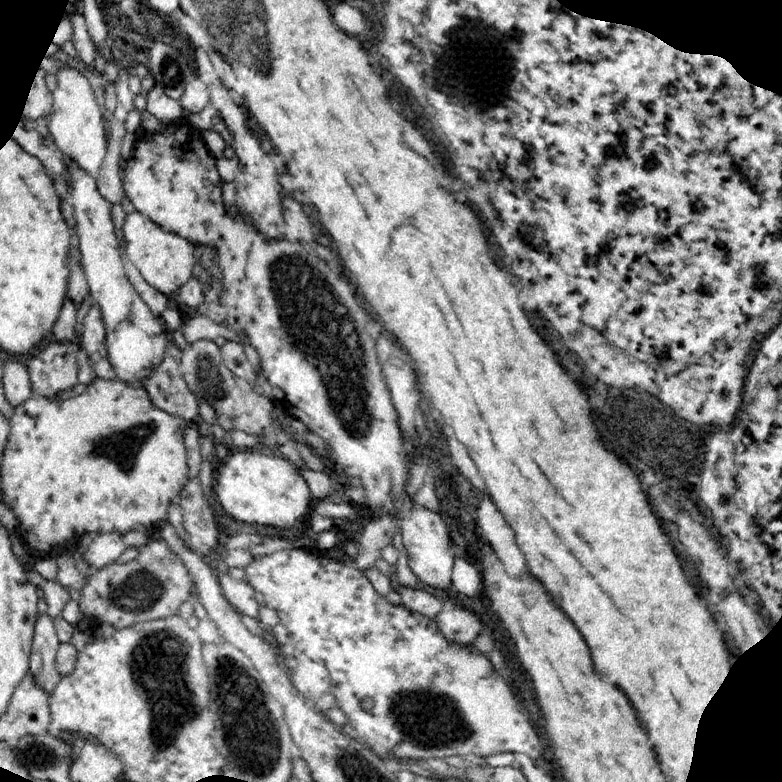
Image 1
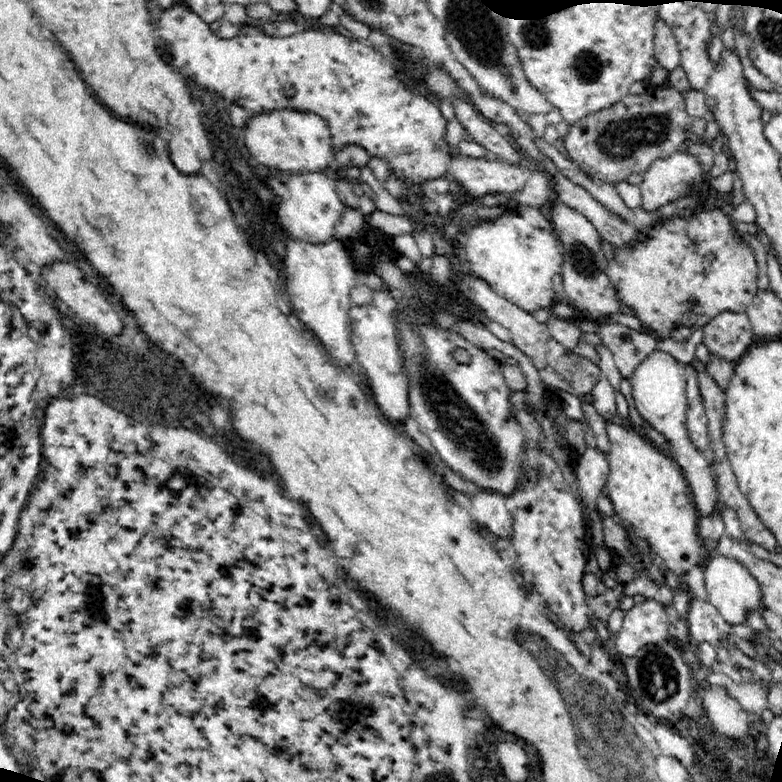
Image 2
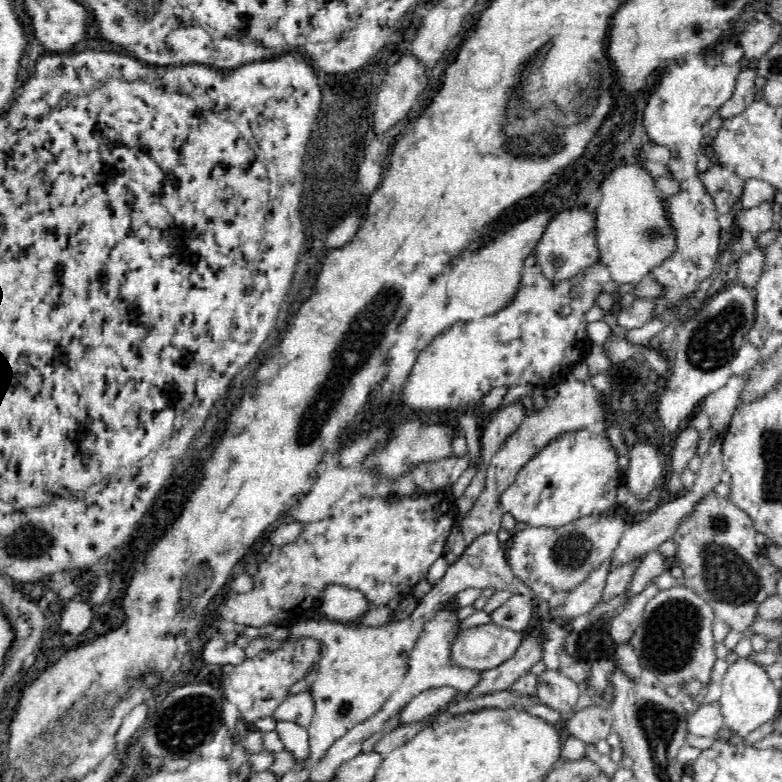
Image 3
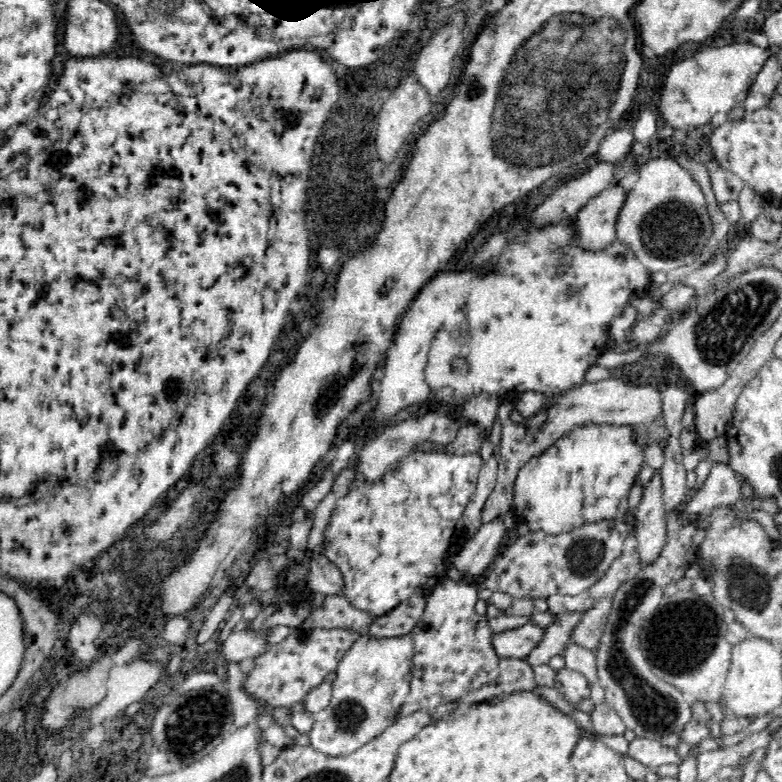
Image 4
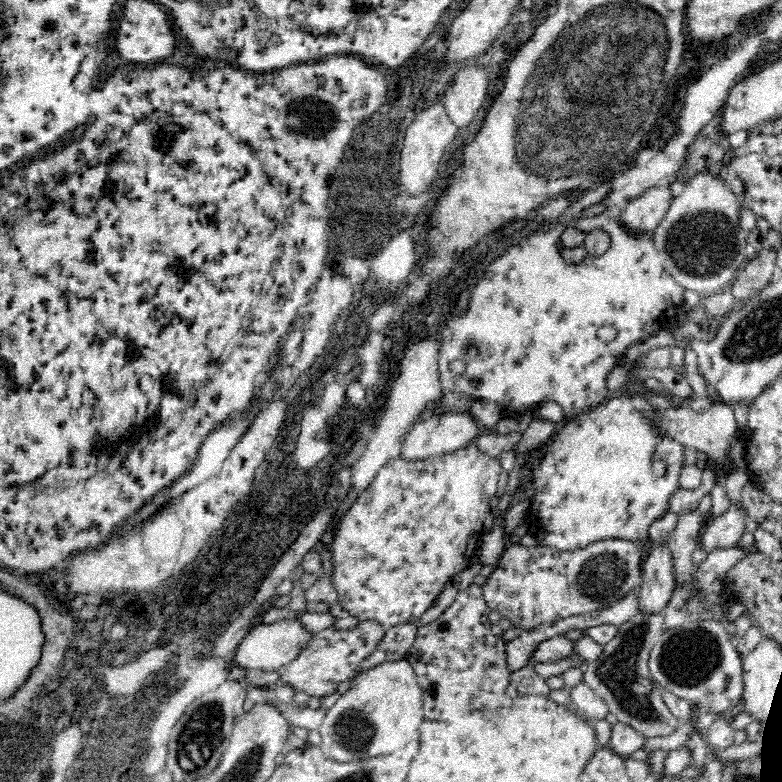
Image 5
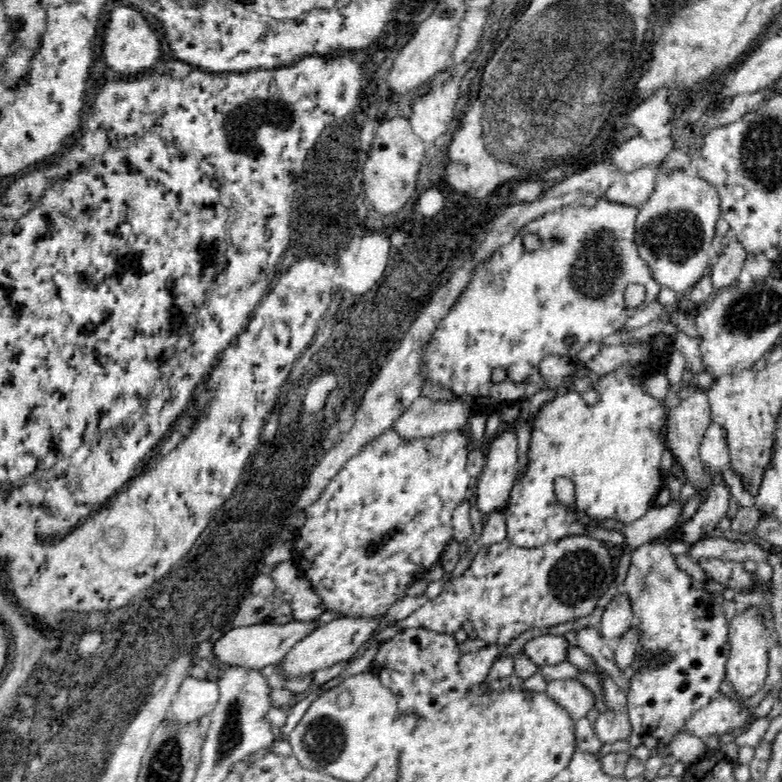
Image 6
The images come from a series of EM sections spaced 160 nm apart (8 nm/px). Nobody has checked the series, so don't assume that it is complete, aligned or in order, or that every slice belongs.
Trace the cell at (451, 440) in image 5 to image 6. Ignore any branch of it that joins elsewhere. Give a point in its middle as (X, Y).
(425, 417)

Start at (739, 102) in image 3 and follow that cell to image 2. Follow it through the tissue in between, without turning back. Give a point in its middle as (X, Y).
(204, 0)

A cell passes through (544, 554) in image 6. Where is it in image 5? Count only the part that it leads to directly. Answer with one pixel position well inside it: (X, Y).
(531, 585)

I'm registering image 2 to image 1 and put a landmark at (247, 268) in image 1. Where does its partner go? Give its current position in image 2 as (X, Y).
(552, 490)

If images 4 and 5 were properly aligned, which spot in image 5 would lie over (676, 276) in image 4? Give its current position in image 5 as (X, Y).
(690, 297)

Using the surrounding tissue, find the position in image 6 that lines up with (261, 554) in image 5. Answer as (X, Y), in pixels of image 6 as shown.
(220, 557)

